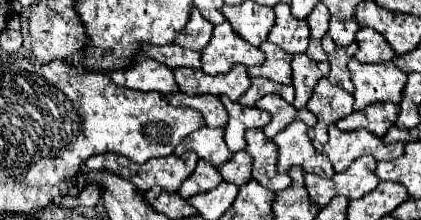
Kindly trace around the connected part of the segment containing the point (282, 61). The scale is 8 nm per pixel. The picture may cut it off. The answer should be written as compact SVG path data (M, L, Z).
M262 42L260 50L266 54L266 62L262 66L250 68L248 74L250 76L264 76L272 82L280 82L280 84L292 84L292 54L284 52L282 48L278 48L272 42Z

